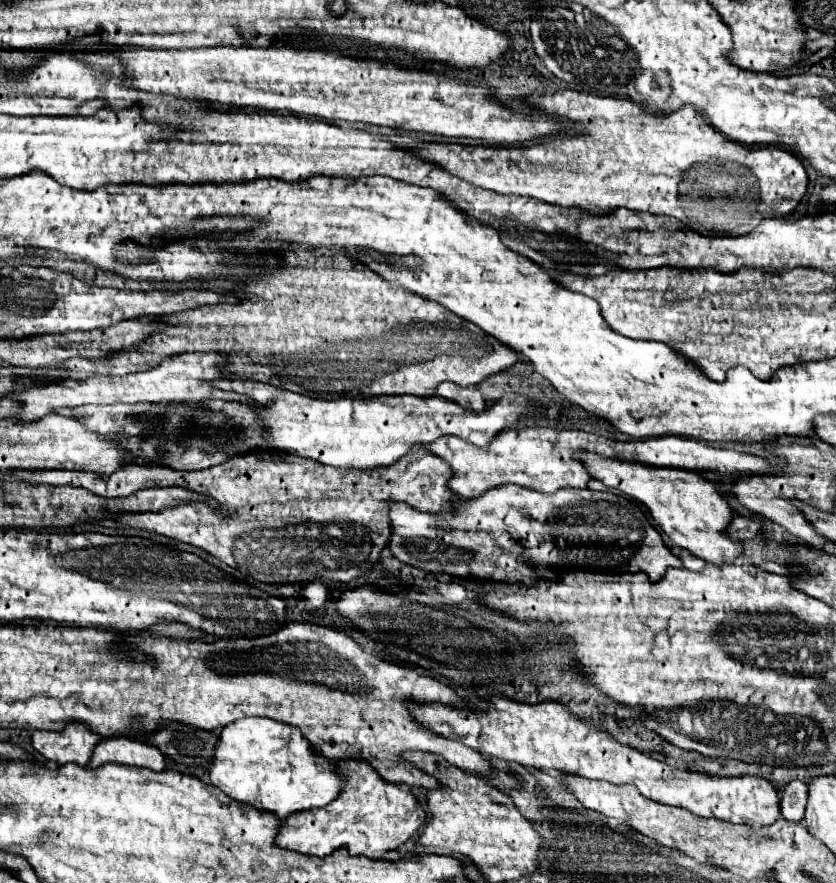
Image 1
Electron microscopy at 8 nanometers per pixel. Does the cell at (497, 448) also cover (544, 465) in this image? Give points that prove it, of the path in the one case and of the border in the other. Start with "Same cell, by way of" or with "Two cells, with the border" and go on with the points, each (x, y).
Same cell, by way of (506, 454)

